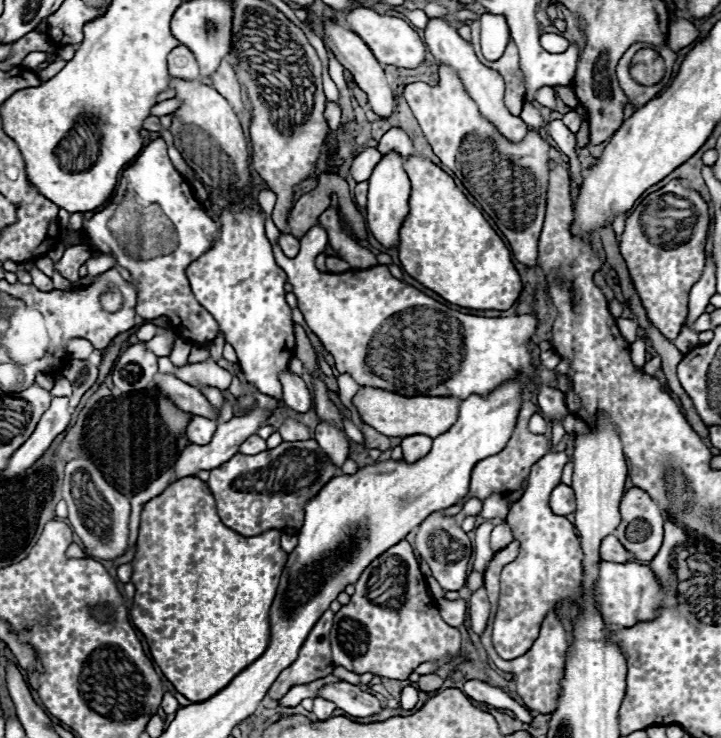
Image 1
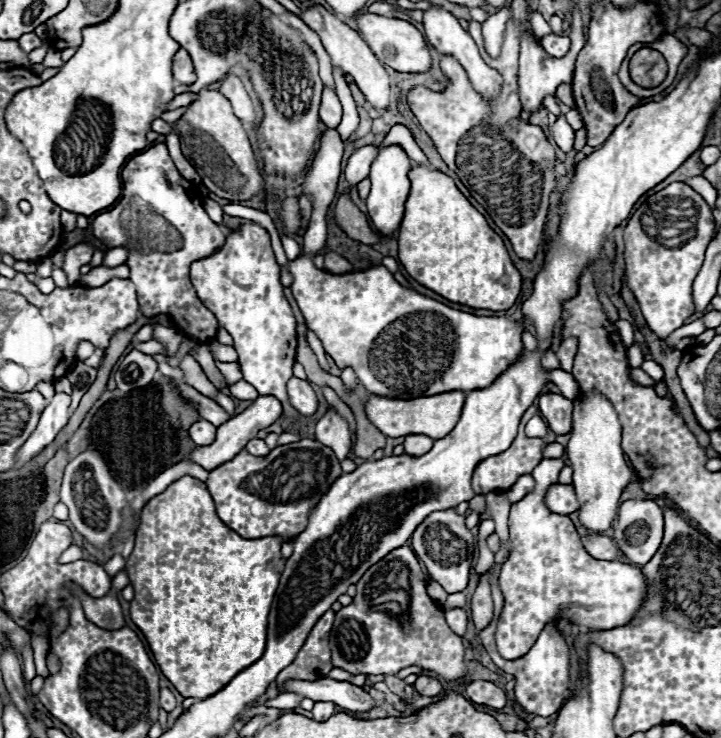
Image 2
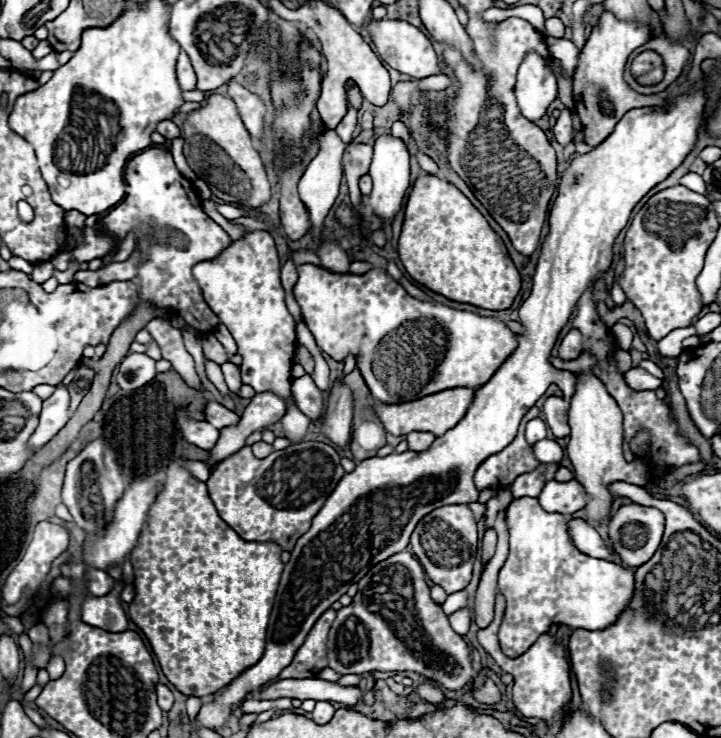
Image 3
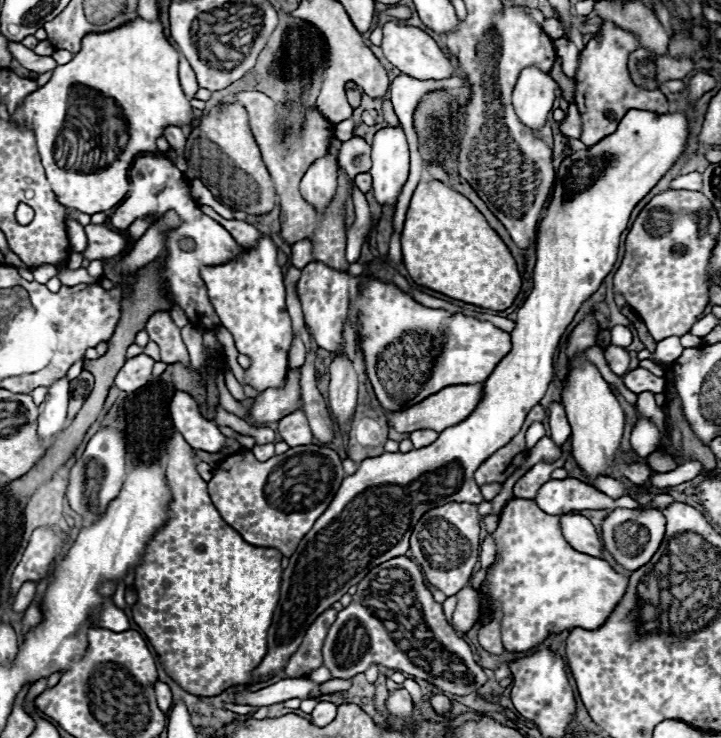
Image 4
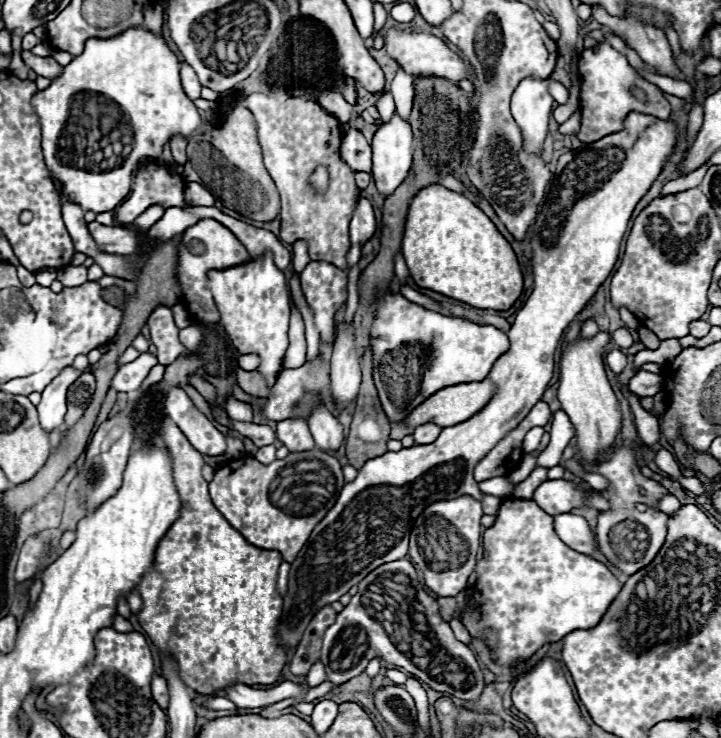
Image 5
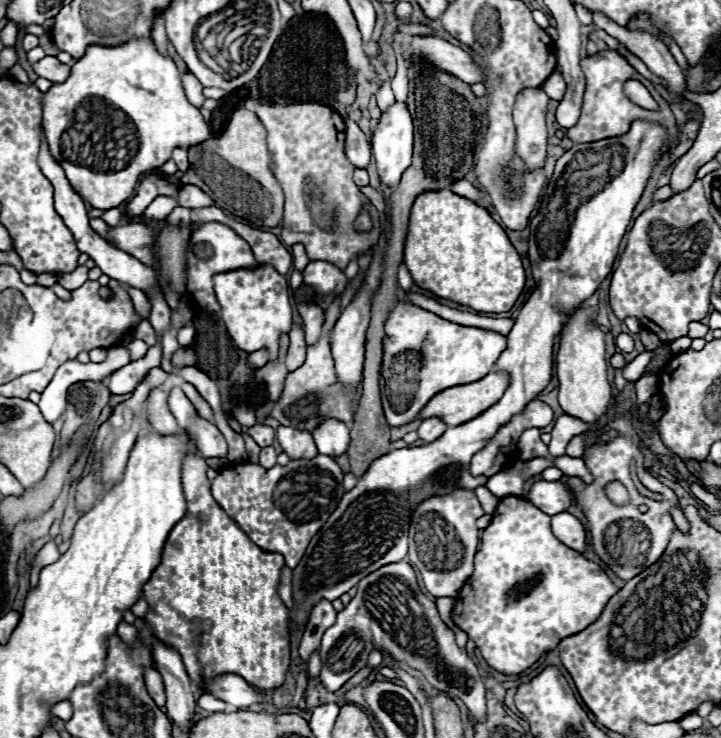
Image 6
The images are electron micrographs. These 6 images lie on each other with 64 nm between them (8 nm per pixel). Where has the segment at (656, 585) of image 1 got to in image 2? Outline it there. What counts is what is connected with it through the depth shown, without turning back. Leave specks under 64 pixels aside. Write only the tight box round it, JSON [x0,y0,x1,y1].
[496,458,648,660]

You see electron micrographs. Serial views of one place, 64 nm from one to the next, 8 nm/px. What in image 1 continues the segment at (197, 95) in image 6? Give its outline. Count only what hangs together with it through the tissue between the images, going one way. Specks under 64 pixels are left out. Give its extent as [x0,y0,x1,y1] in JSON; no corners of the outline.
[168,44,198,80]

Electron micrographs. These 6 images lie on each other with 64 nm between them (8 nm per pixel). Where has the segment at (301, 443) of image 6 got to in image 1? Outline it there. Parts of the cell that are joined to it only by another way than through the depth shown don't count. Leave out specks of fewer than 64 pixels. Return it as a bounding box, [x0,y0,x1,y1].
[186,196,294,400]

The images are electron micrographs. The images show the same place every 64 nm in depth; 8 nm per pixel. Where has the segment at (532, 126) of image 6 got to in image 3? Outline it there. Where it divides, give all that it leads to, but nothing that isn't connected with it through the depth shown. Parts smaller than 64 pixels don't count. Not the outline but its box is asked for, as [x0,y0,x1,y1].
[516,52,558,122]

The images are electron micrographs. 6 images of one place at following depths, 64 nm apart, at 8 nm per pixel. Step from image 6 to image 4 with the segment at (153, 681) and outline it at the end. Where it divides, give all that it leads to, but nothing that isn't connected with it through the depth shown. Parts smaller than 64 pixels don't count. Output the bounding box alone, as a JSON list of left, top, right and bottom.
[154,682,172,712]

